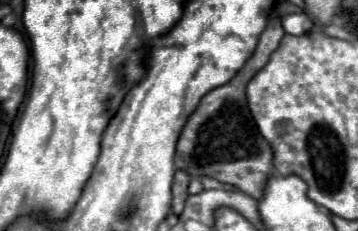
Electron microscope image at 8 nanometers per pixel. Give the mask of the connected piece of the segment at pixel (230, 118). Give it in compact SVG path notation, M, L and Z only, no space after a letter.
M280 16L270 18L268 26L264 28L264 32L260 36L256 52L242 66L242 70L230 82L210 90L200 100L198 108L188 118L188 124L184 126L184 130L178 138L176 156L174 156L174 164L178 170L184 170L192 178L200 178L200 176L216 178L224 184L236 186L238 190L246 192L248 196L252 196L256 200L260 198L266 178L274 172L272 148L266 146L264 138L260 136L260 132L254 126L254 120L252 120L248 104L246 104L244 90L246 90L246 84L252 78L252 74L256 74L256 70L260 70L260 66L264 66L264 62L268 62L272 50L276 50L276 46L280 44L284 34L286 32L282 28Z

